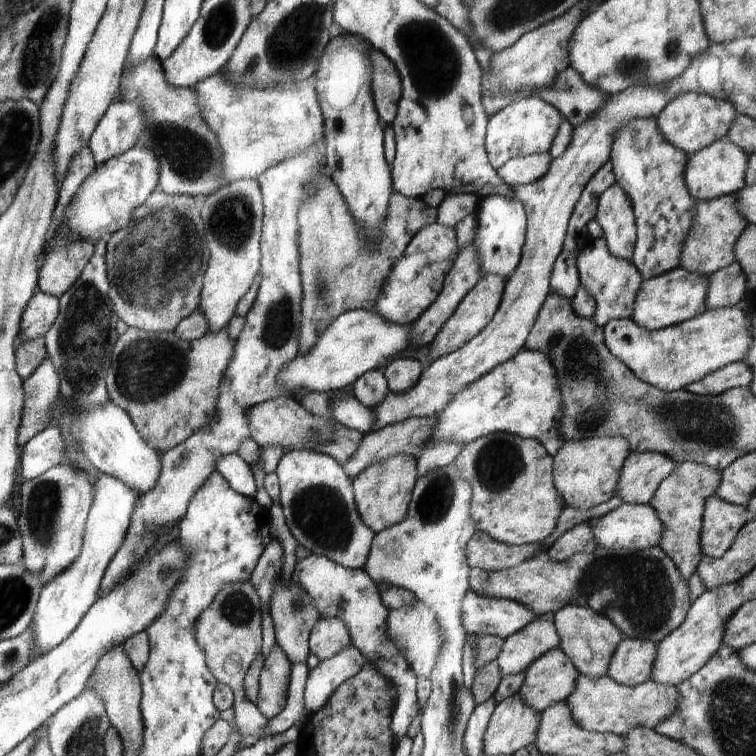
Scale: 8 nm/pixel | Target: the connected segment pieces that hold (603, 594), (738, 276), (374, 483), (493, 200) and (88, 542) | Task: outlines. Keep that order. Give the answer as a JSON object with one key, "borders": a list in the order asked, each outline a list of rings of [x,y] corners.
{"borders":[[[[597,546],[590,552],[578,552],[562,562],[554,562],[553,559],[548,558],[547,552],[542,552],[528,561],[521,562],[513,569],[490,572],[474,568],[469,573],[469,588],[478,596],[522,603],[524,606],[529,606],[530,610],[533,610],[534,614],[539,617],[554,616],[566,605],[590,607],[616,623],[624,637],[650,638],[657,644],[684,622],[691,607],[689,584],[686,583],[686,580],[682,580],[680,596],[676,596],[674,582],[668,576],[668,568],[658,558],[658,552],[660,549],[650,548],[650,550],[636,549],[636,552],[630,552],[630,554],[608,554],[605,547]]],[[[737,261],[708,276],[711,280],[707,298],[710,310],[736,306],[745,297],[747,276]]],[[[397,454],[370,465],[353,479],[353,492],[356,496],[357,510],[366,526],[375,535],[405,520],[409,514],[412,489],[419,477],[417,459],[410,455]]],[[[483,197],[481,206],[474,215],[475,222],[478,222],[478,234],[474,238],[474,244],[480,254],[480,274],[482,276],[494,274],[506,281],[516,272],[524,255],[525,238],[528,236],[529,228],[525,205],[518,197]]],[[[102,473],[102,478],[98,480],[98,484],[95,486],[95,499],[90,513],[89,525],[86,529],[85,549],[82,550],[82,556],[78,558],[78,562],[74,562],[74,566],[70,566],[70,570],[66,570],[66,574],[60,574],[60,576],[54,578],[54,582],[50,582],[48,586],[45,586],[41,594],[41,601],[38,602],[37,613],[33,620],[34,634],[36,634],[36,656],[34,656],[34,660],[38,660],[40,656],[50,654],[52,650],[56,650],[58,646],[72,637],[93,606],[101,600],[102,584],[105,582],[110,564],[121,552],[126,538],[129,537],[130,526],[133,525],[134,520],[133,516],[137,512],[138,505],[141,504],[142,495],[121,478]]]]}

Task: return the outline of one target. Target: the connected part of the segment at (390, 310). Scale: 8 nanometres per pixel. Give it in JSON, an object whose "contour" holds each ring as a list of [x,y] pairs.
{"contour":[[[438,221],[425,226],[409,242],[405,256],[393,266],[389,280],[378,294],[378,304],[374,306],[375,312],[382,314],[382,318],[389,319],[394,324],[410,325],[411,322],[417,321],[437,300],[446,274],[452,270],[459,252],[455,227],[442,226]]]}

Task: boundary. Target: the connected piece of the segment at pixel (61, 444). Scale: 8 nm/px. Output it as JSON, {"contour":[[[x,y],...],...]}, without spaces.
{"contour":[[[52,424],[23,448],[22,473],[27,480],[40,478],[66,461],[68,444],[58,426]]]}

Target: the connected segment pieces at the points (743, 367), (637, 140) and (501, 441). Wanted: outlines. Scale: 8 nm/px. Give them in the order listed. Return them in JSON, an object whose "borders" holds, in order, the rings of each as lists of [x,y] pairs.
{"borders":[[[[744,361],[734,362],[710,373],[686,389],[697,395],[719,395],[734,387],[749,388],[754,378],[753,370]]],[[[656,117],[634,118],[618,130],[609,160],[613,162],[613,170],[616,172],[616,184],[629,196],[633,213],[638,214],[638,250],[634,250],[631,262],[641,272],[644,280],[680,267],[685,241],[693,228],[698,206],[698,200],[693,197],[685,182],[688,154],[665,139]]],[[[510,433],[489,434],[467,444],[455,458],[455,462],[461,468],[466,482],[472,486],[471,515],[477,532],[489,534],[498,542],[508,545],[525,545],[542,542],[557,529],[562,504],[553,482],[553,457],[538,439],[522,438]]]]}

